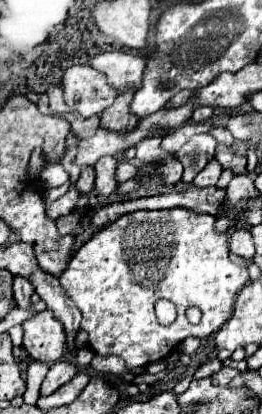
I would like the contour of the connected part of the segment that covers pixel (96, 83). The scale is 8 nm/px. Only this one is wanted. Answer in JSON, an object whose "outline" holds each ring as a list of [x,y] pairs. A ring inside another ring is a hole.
{"outline":[[[73,65],[65,71],[63,75],[63,91],[65,91],[65,101],[67,105],[79,113],[81,117],[91,117],[91,115],[99,115],[103,113],[119,95],[119,89],[111,87],[107,83],[107,75],[103,75],[101,71],[95,71],[91,65]]]}

